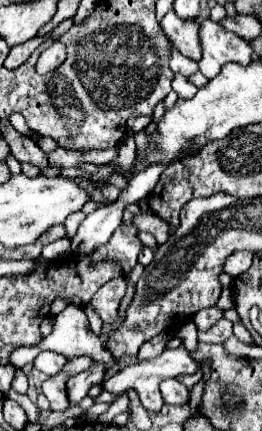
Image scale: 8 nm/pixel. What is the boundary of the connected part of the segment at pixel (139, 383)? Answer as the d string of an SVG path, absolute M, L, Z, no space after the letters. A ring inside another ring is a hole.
M178 346L178 348L166 348L160 356L156 358L150 358L150 360L142 360L142 362L136 362L136 364L128 364L124 366L118 374L110 376L108 380L104 380L102 388L106 392L112 392L112 394L122 394L126 390L136 390L140 400L142 400L142 406L150 412L160 412L164 400L160 396L160 380L166 380L166 378L176 378L176 376L182 376L182 374L194 374L198 370L196 362L190 358L188 350L184 346Z

